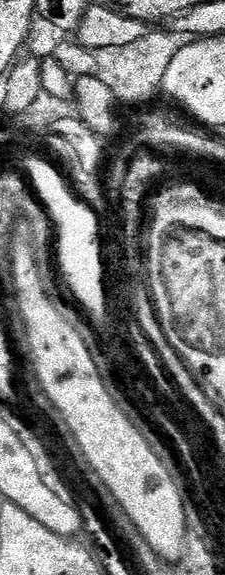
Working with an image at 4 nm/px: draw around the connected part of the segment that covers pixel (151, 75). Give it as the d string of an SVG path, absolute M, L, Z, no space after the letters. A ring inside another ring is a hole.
M174 28L168 29L168 32L149 30L136 43L96 51L100 66L97 76L113 92L116 101L145 104L162 89L166 69L169 68L170 61L177 52L197 41L199 37L195 32L177 32Z

